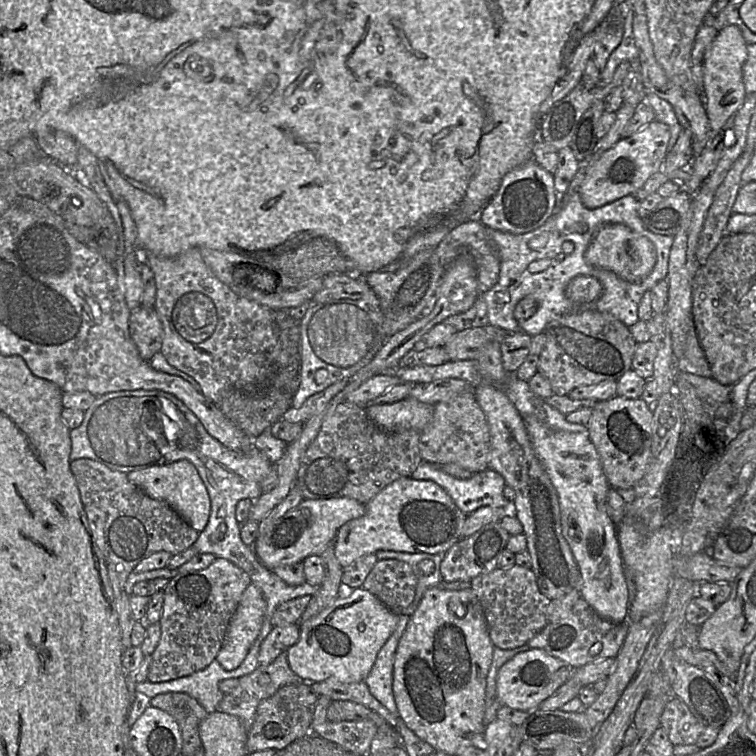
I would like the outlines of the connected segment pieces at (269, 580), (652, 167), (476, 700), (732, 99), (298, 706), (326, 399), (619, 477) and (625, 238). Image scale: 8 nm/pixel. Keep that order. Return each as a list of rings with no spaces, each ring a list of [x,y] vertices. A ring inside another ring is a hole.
[[[159,390],[120,391],[97,397],[85,411],[81,425],[70,431],[70,437],[71,461],[88,458],[111,470],[127,474],[187,460],[196,467],[203,480],[210,497],[211,512],[205,529],[199,533],[192,547],[198,554],[209,553],[216,558],[226,559],[248,574],[251,583],[260,589],[267,604],[262,628],[246,658],[234,670],[225,670],[215,659],[206,668],[187,676],[159,683],[148,680],[137,683],[126,723],[131,727],[150,705],[151,698],[167,692],[187,693],[195,698],[207,713],[216,712],[225,695],[219,689],[220,682],[229,678],[239,679],[258,667],[260,646],[273,629],[272,617],[276,609],[289,600],[306,595],[313,596],[319,590],[319,587],[307,582],[298,586],[286,584],[258,560],[253,546],[248,546],[241,540],[241,525],[235,516],[236,506],[240,500],[256,500],[262,495],[260,483],[274,465],[254,446],[248,453],[226,448],[207,432],[201,421],[183,402],[174,395]],[[164,397],[170,399],[177,408]]]
[[[654,120],[627,138],[620,139],[588,169],[579,187],[582,203],[589,209],[634,194],[654,173],[662,170],[671,133],[667,124]]]
[[[438,585],[426,590],[416,611],[410,617],[409,623],[398,643],[393,668],[392,689],[399,717],[403,720],[408,729],[421,740],[430,744],[435,749],[435,752],[455,755],[471,745],[481,743],[485,730],[483,718],[486,707],[486,679],[492,662],[494,648],[489,636],[488,625],[485,620],[482,605],[472,589],[454,591],[444,589]]]
[[[729,25],[718,31],[715,39],[706,49],[703,57],[702,96],[710,130],[708,142],[723,128],[727,120],[744,104],[746,91],[742,67],[747,59],[747,43],[740,29]]]
[[[303,682],[282,686],[271,697],[260,702],[247,734],[247,753],[267,749],[279,751],[311,732],[314,709],[319,696],[312,692],[310,685],[309,682]]]
[[[342,379],[326,388],[324,391],[308,398],[299,409],[291,407],[283,415],[283,420],[291,423],[307,422],[313,416],[319,414],[328,407],[330,401],[346,387],[348,382],[349,379]]]
[[[615,395],[604,401],[597,401],[592,408],[586,427],[610,487],[633,488],[644,476],[652,456],[652,419],[652,407],[641,398],[629,399]]]
[[[609,223],[598,228],[584,257],[589,264],[610,270],[620,278],[635,283],[642,281],[652,271],[656,263],[656,249],[648,238],[626,225]]]

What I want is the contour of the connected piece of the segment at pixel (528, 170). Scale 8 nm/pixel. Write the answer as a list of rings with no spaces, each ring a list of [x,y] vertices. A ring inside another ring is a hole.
[[[530,159],[503,177],[498,191],[482,208],[478,219],[486,228],[524,234],[543,225],[557,209],[558,201],[553,174]]]

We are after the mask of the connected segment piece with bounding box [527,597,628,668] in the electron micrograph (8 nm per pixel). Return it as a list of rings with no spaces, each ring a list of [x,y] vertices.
[[[582,597],[572,607],[570,613],[556,622],[549,622],[545,628],[528,641],[530,649],[542,649],[573,668],[604,658],[616,658],[626,635],[628,623],[614,623],[597,614]]]

